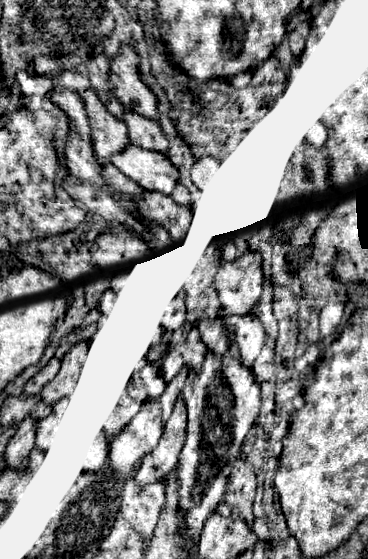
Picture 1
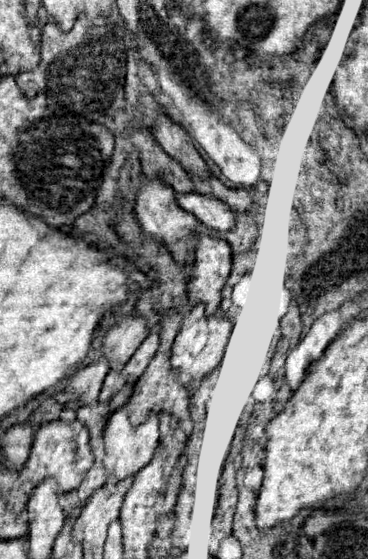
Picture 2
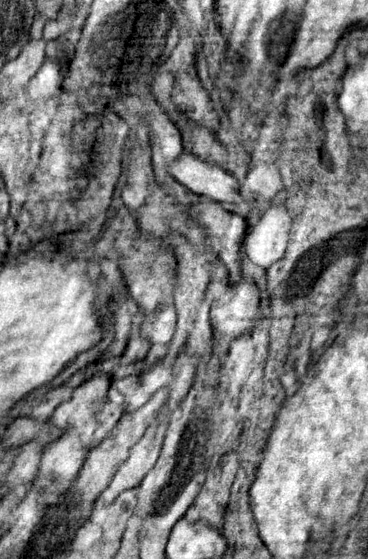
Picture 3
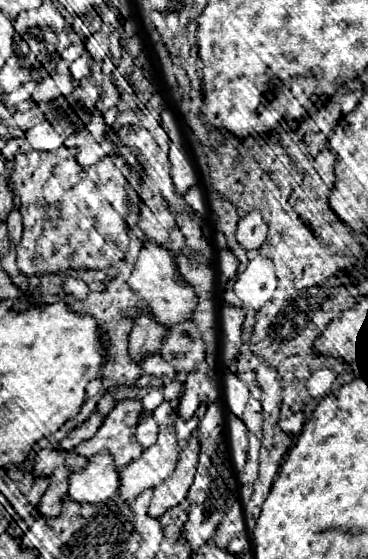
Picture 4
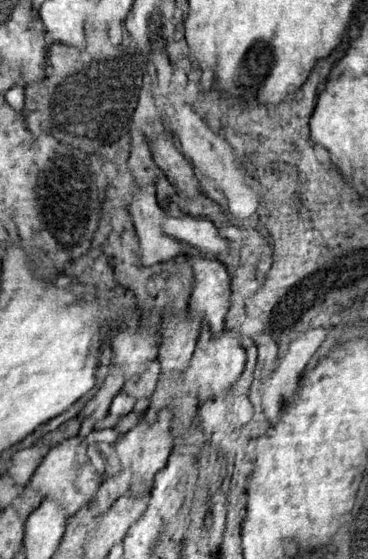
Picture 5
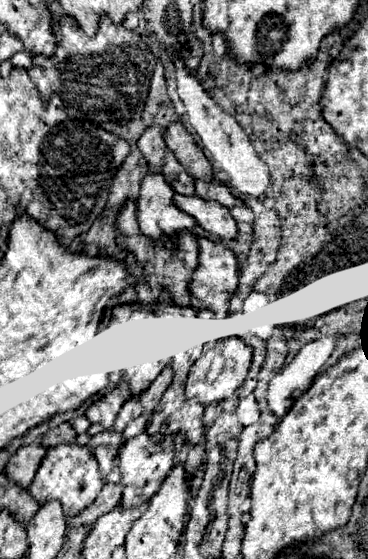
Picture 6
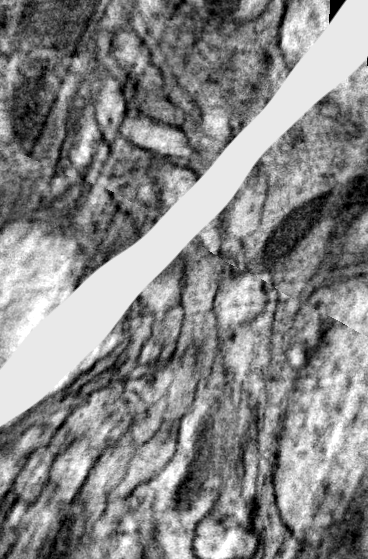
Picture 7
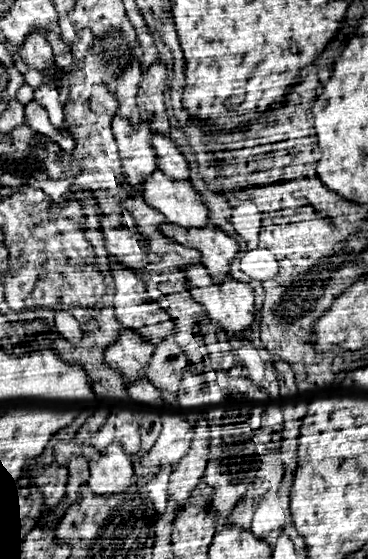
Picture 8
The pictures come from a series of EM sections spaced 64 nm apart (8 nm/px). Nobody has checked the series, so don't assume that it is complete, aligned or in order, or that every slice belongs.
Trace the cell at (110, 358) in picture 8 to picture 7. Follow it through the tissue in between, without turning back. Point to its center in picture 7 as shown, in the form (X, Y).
(142, 325)

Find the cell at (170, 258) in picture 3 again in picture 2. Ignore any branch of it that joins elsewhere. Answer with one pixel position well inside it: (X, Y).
(120, 344)

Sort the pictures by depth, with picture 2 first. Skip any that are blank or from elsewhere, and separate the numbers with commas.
2, 6, 5, 7, 3, 1, 4, 8

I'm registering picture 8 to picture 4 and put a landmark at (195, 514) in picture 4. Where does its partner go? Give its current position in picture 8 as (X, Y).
(209, 500)

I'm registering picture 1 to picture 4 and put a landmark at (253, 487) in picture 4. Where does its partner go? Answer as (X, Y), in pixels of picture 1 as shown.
(274, 435)

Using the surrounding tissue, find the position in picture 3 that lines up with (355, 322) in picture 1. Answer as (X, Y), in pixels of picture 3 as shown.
(346, 345)

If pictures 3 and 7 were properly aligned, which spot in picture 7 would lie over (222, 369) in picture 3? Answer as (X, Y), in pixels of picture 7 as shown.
(229, 354)

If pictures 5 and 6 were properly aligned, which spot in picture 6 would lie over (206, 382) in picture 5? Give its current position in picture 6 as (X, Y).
(213, 381)

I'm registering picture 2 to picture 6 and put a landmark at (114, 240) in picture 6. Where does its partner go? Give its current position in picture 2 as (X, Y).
(110, 242)

